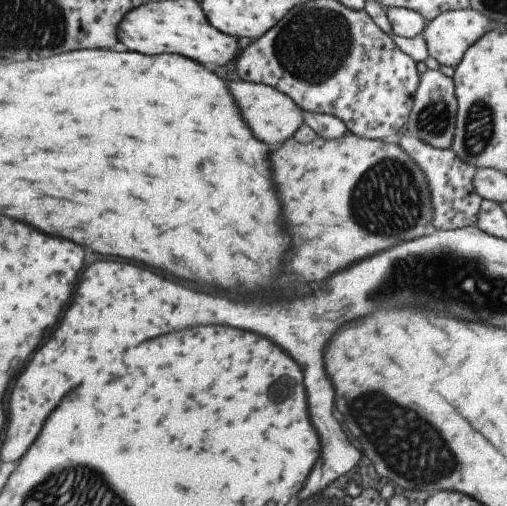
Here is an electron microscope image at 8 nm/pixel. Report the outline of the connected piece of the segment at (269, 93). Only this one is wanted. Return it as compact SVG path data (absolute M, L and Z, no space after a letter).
M228 81L225 83L233 103L237 105L241 119L245 121L245 125L249 127L251 135L259 141L263 141L265 145L277 145L285 139L293 137L293 133L303 125L302 110L295 105L287 95L283 95L281 91L273 89L265 84L249 83L246 81Z

